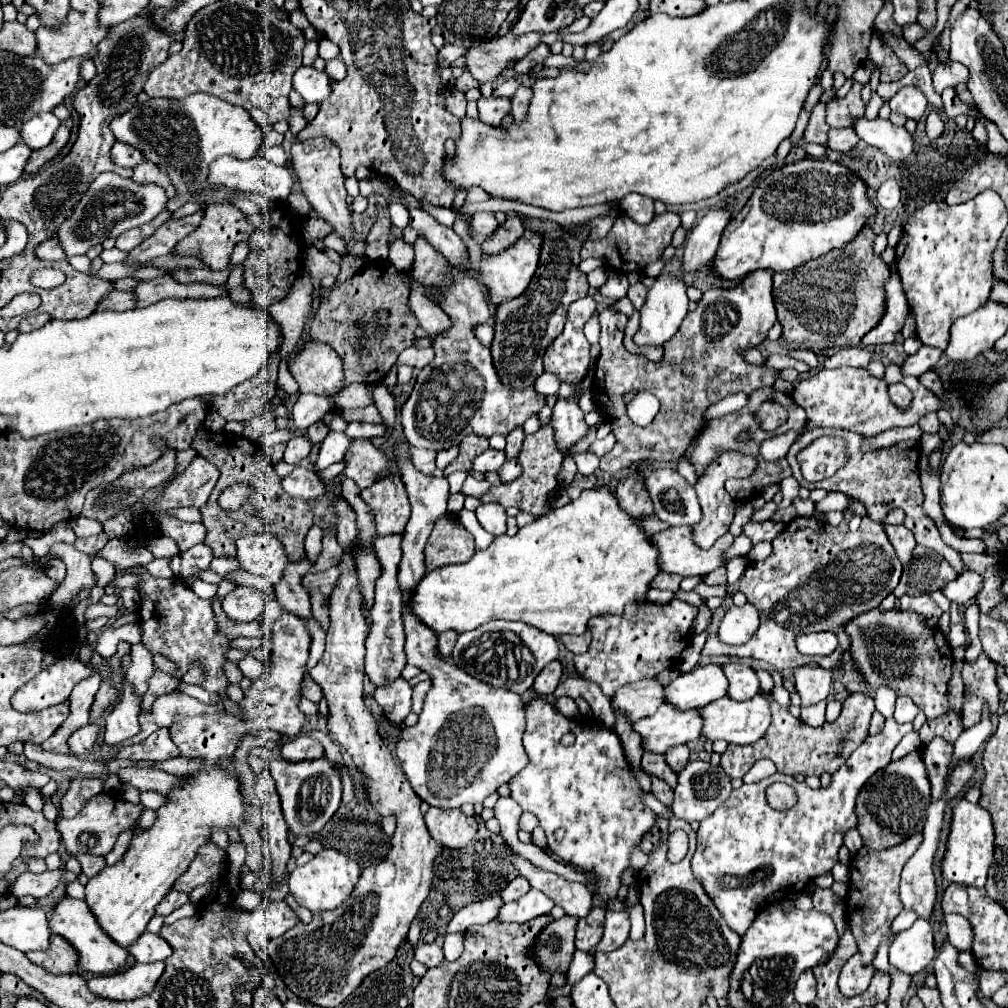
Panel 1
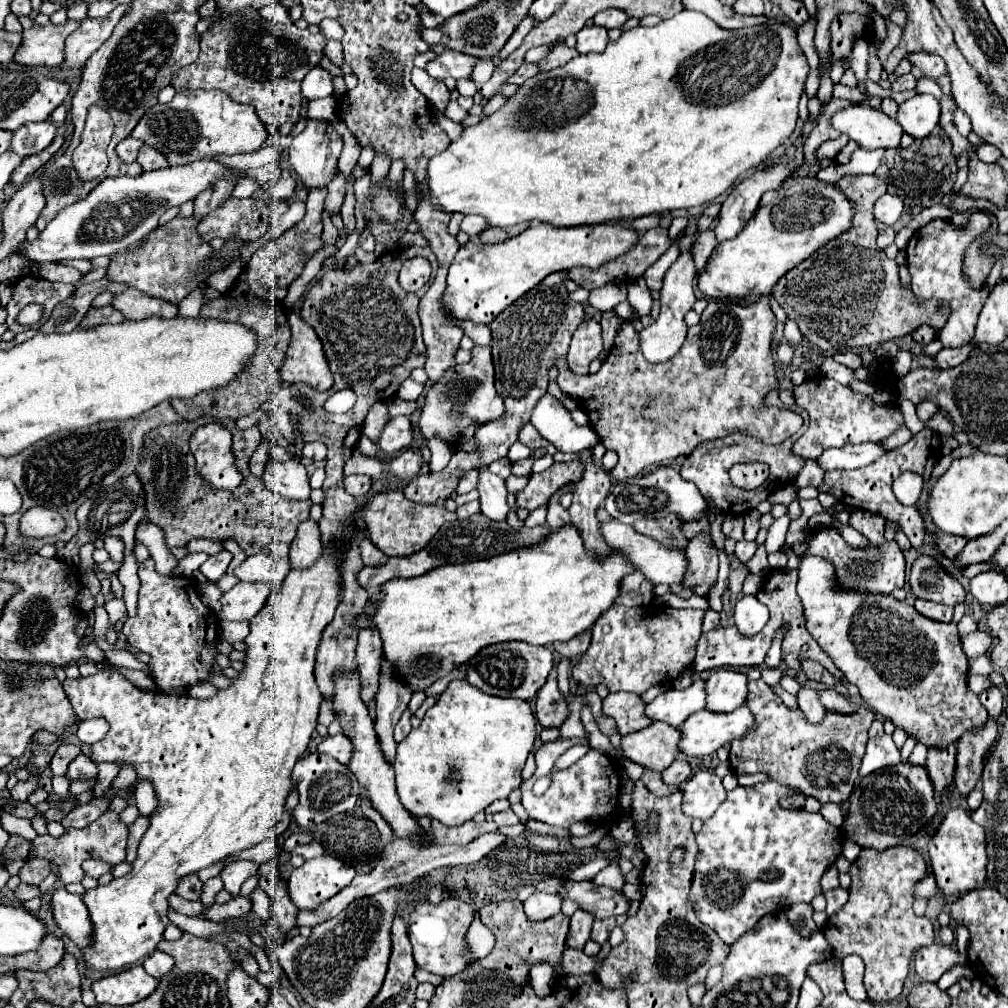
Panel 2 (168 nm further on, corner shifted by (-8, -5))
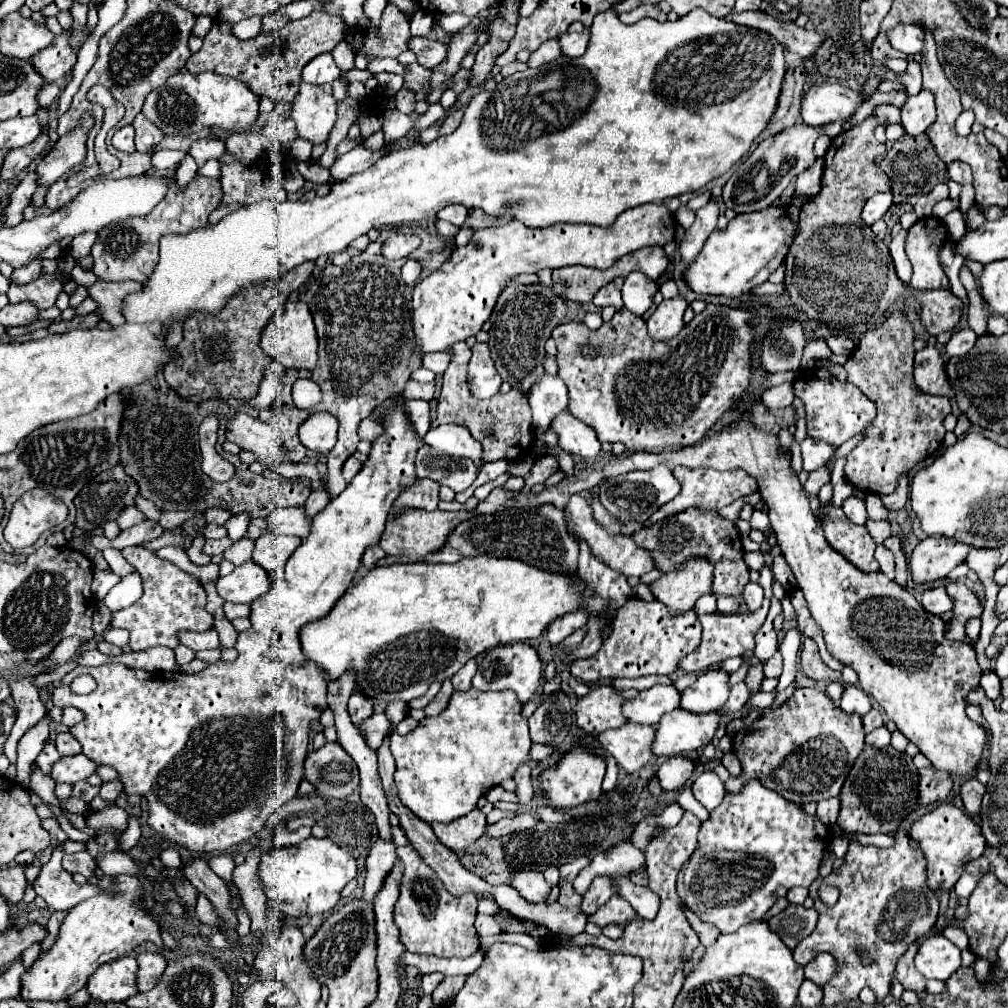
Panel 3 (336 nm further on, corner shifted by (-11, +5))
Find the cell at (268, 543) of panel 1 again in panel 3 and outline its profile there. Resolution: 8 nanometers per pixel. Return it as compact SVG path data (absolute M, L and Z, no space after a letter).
M263 535L255 541L253 561L261 565L269 575L279 575L293 555L293 551L301 545L301 539L295 535Z

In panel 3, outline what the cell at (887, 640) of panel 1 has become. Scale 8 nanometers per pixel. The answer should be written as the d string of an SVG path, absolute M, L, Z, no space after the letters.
M739 419L693 447L671 449L657 455L631 451L595 461L577 475L543 489L539 495L515 493L515 501L509 507L525 509L549 503L563 509L569 495L589 491L601 479L629 471L647 471L657 465L669 469L677 465L689 469L713 467L717 471L743 469L755 477L761 499L769 509L767 515L775 539L787 565L795 573L813 619L823 629L829 653L857 671L859 687L875 699L887 719L921 749L937 771L947 771L963 781L971 777L987 741L985 729L965 715L963 701L963 697L979 685L981 677L975 649L967 643L947 641L943 633L947 623L927 613L907 589L899 587L883 573L859 573L859 569L853 569L847 559L839 557L839 553L827 545L819 519L809 507L809 497L791 467L791 455L777 435L755 427L749 419Z

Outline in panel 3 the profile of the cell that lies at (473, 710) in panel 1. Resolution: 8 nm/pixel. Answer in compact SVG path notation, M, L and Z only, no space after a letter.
M469 689L467 693L453 693L451 701L449 701L449 707L437 715L437 717L425 717L419 727L415 731L411 731L409 735L399 735L393 731L393 735L389 737L389 747L391 747L391 753L393 753L393 759L395 759L395 785L397 785L397 793L399 793L399 799L403 801L403 805L407 809L411 809L419 819L423 819L425 823L451 823L467 813L471 813L475 807L477 807L477 799L481 795L485 795L491 787L499 785L501 781L505 779L511 779L515 769L521 765L521 763L529 763L529 747L531 747L531 739L529 739L529 729L527 729L527 721L523 721L523 717L519 715L519 701L515 701L515 693L507 693L507 691L487 691L487 693L479 693L477 689Z

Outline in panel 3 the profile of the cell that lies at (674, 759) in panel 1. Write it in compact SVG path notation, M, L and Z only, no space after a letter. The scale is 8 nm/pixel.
M669 757L657 769L657 779L663 791L677 791L693 775L693 761L687 757Z

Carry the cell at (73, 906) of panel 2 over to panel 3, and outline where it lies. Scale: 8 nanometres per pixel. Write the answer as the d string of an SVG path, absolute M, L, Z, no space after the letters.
M53 849L53 855L49 863L41 869L39 877L31 883L35 893L47 901L51 909L67 911L81 903L83 899L89 899L91 895L99 895L101 889L97 885L77 885L71 875L61 867L61 849Z

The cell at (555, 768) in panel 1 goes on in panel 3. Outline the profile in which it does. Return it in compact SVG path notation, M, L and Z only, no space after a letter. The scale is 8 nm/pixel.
M573 745L569 753L563 755L563 759L555 767L543 767L541 773L541 785L545 787L545 799L551 807L575 807L581 803L595 801L601 795L601 783L605 777L605 761L591 751L587 751L583 745Z

